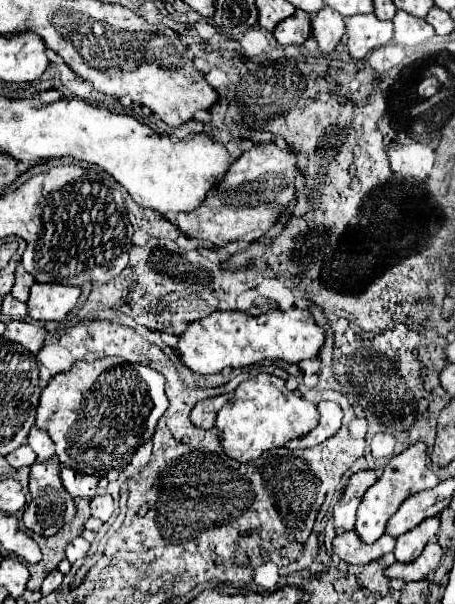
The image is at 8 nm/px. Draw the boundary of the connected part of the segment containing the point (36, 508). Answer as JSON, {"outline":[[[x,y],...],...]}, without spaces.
{"outline":[[[53,457],[51,461],[45,463],[33,463],[31,465],[31,503],[27,505],[27,509],[23,511],[23,525],[43,537],[51,537],[55,535],[65,523],[69,523],[75,517],[75,505],[71,495],[63,489],[63,483],[59,481],[59,461],[57,457]]]}

